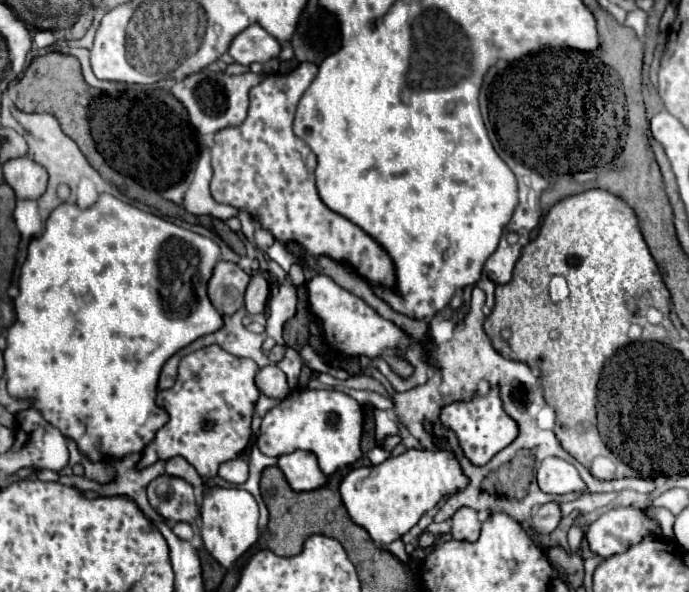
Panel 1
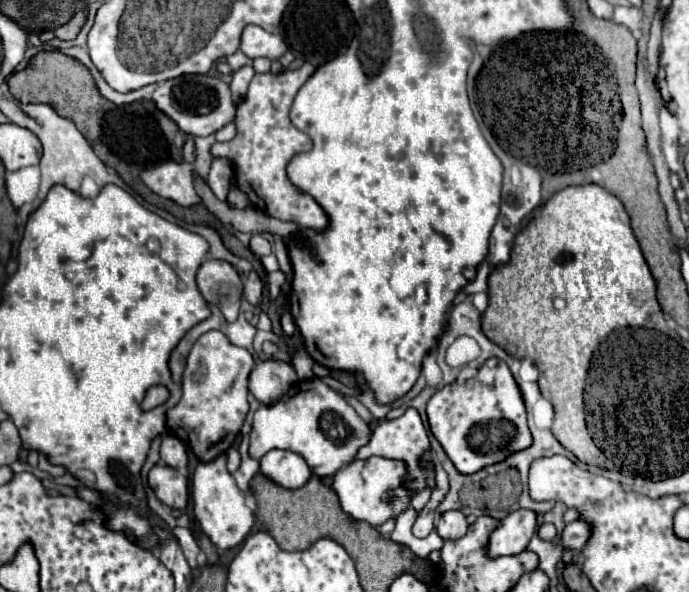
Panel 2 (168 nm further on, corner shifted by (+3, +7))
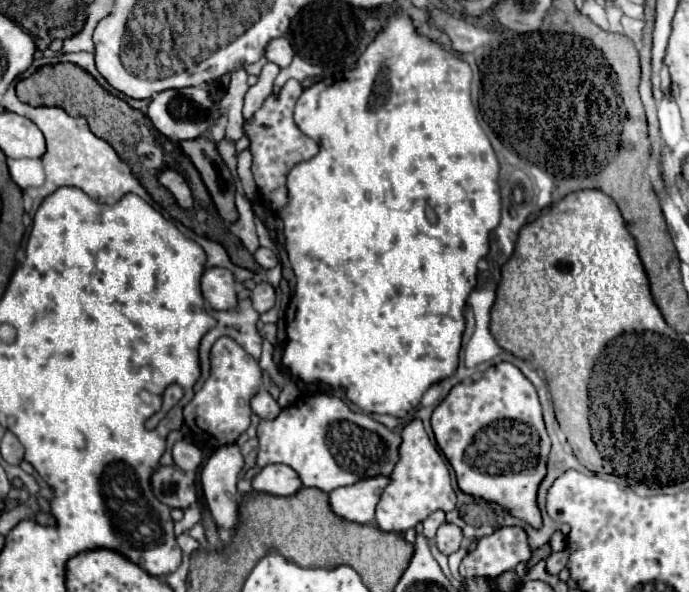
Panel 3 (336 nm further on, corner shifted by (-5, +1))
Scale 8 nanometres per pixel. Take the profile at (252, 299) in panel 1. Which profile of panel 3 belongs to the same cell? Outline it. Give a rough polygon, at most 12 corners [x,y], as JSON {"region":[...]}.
{"region":[[269,282],[253,288],[253,308],[261,314],[273,308],[275,290]]}

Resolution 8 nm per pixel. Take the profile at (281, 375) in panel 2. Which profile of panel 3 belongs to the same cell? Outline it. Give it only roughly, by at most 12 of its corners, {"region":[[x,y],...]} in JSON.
{"region":[[269,392],[251,400],[251,410],[261,418],[275,418],[281,406]]}

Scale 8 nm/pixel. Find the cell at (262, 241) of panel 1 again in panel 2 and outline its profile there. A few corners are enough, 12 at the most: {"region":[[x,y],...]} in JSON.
{"region":[[255,234],[251,252],[261,258],[271,254],[271,244]]}

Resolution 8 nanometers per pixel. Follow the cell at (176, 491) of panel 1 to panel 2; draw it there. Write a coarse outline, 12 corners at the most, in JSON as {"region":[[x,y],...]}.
{"region":[[159,462],[149,472],[155,496],[185,510],[187,476]]}

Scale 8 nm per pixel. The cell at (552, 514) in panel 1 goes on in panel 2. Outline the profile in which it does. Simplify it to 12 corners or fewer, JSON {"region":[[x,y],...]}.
{"region":[[515,510],[489,536],[487,556],[523,552],[537,514]]}

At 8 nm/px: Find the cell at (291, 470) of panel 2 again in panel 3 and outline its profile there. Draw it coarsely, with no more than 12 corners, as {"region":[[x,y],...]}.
{"region":[[269,464],[253,478],[257,492],[293,496],[299,474],[287,464]]}

